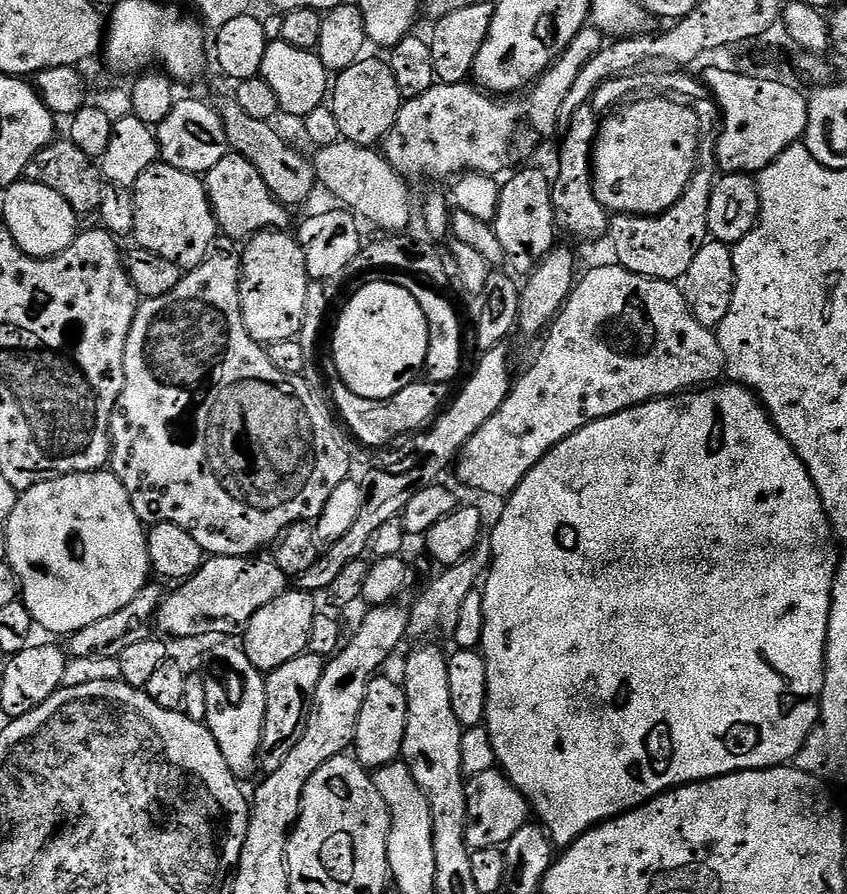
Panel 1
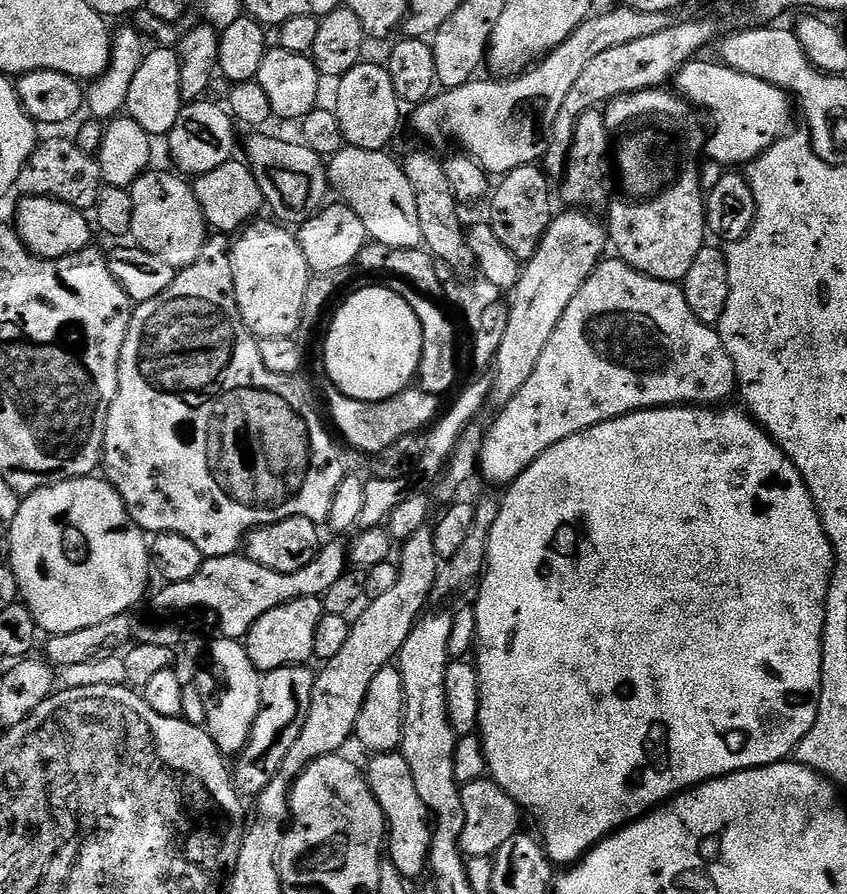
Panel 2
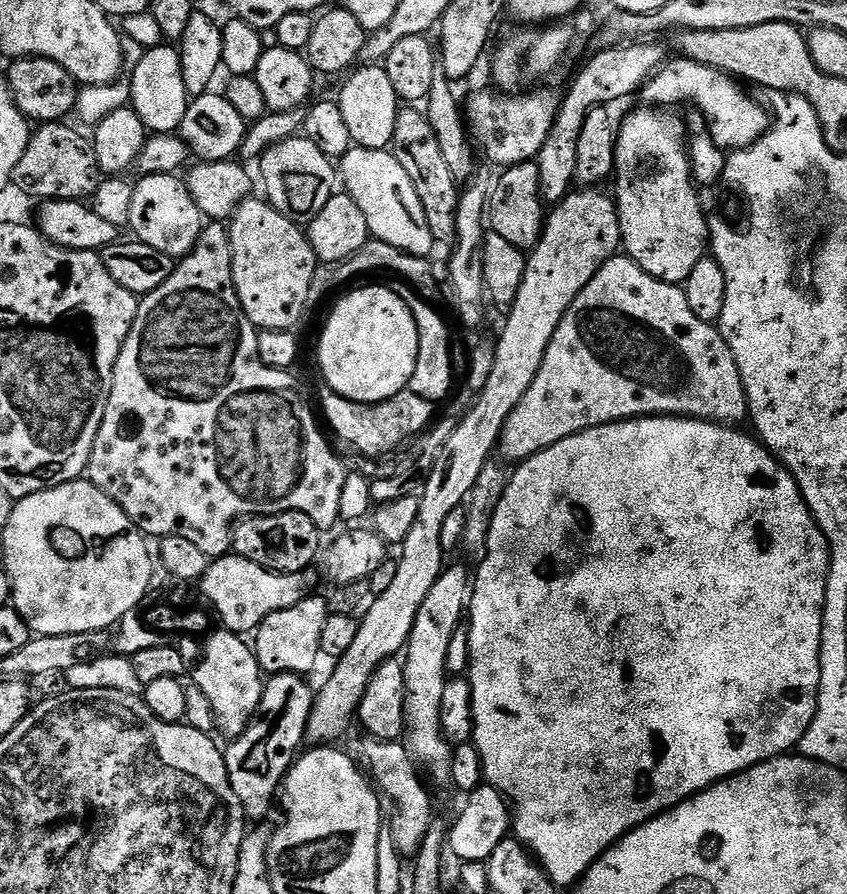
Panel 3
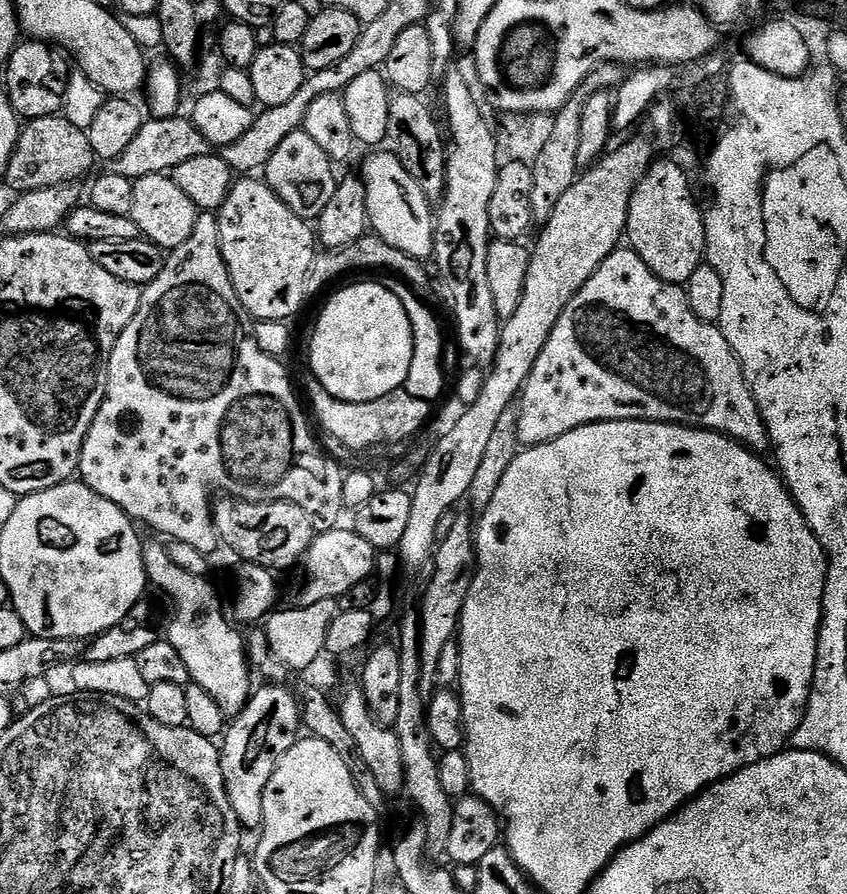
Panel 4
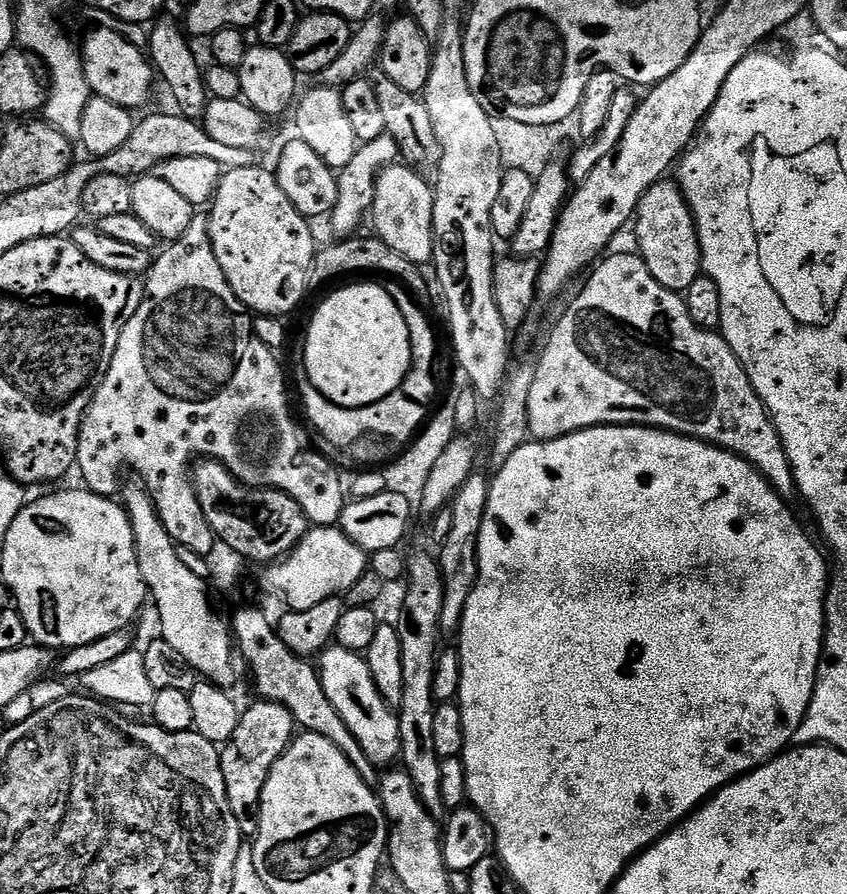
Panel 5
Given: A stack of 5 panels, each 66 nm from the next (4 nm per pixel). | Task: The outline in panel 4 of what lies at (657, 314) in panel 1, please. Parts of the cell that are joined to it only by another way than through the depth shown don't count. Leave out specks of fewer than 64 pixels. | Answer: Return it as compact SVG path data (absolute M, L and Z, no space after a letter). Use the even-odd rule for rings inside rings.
M621 246L608 255L606 262L598 266L598 270L586 282L586 286L582 286L579 294L566 306L562 318L558 318L558 326L554 326L546 346L542 346L542 354L538 354L538 362L534 362L534 370L518 397L518 411L518 438L524 446L554 442L562 438L562 434L570 434L570 430L578 430L587 424L601 424L607 420L656 420L659 424L682 424L686 428L705 428L707 432L721 432L723 436L737 440L757 454L763 453L763 448L767 449L770 444L768 431L762 422L762 414L754 402L754 394L746 382L742 366L730 342L726 342L716 324L702 322L694 314L694 310L690 310L688 293L681 285L666 284L657 278L650 270L650 266L642 262L640 255L627 246Z

